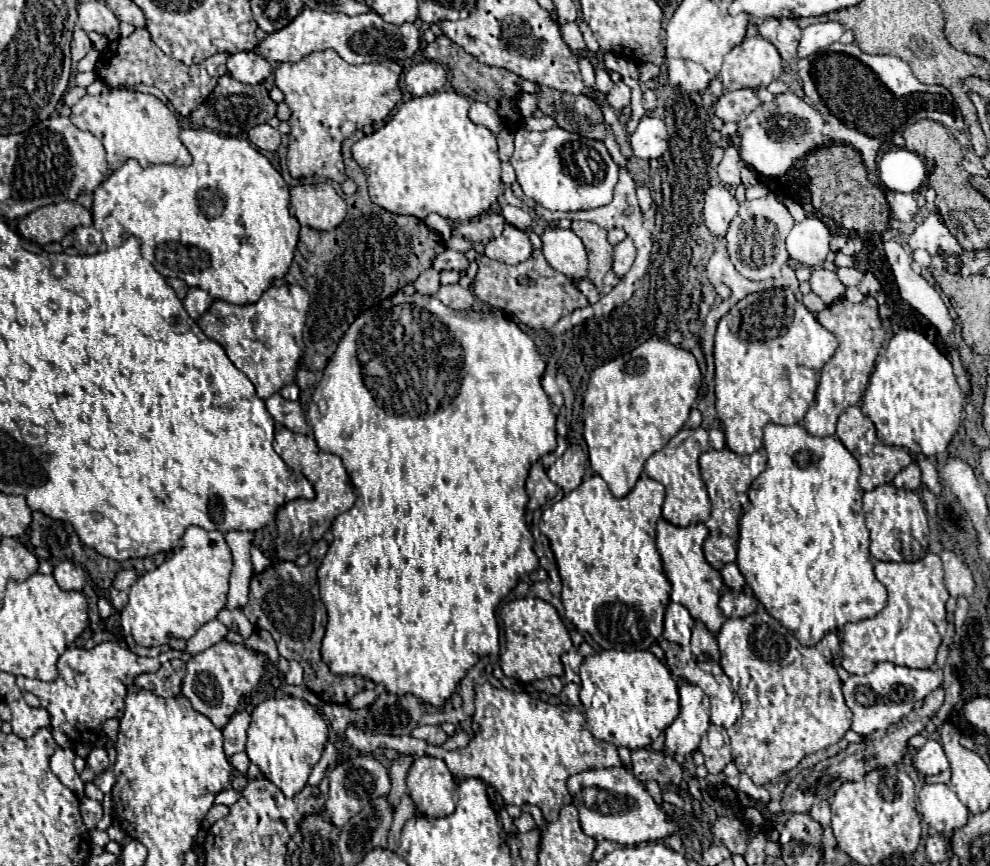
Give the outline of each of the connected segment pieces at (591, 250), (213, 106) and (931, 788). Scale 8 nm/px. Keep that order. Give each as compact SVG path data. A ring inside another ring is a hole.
M572 222L572 232L586 246L588 280L602 290L602 278L612 268L612 246L606 240L606 230L592 222Z
M224 74L218 78L218 84L210 92L210 96L190 114L190 120L198 128L204 126L204 128L220 132L220 134L246 138L254 126L264 124L276 116L276 106L278 104L268 96L268 90L262 84L258 84L258 86L242 84L242 82L234 80L232 76Z
M926 784L918 798L922 820L940 834L950 836L956 828L962 828L968 822L970 810L946 784Z

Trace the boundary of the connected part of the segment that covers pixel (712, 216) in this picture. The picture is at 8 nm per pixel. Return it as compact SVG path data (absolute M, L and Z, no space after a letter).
M722 184L710 186L706 190L702 216L704 216L706 228L714 236L724 238L728 232L728 226L736 214L738 214L738 202Z

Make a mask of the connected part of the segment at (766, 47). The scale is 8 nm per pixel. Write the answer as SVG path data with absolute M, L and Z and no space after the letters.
M762 36L746 38L736 46L722 64L720 80L724 88L760 88L768 86L782 74L782 58L776 52L776 46L764 40Z

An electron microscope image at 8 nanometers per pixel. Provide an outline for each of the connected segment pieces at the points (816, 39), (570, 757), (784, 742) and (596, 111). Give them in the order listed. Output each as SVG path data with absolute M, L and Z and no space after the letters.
M820 22L802 30L798 58L825 54L826 52L842 52L848 54L848 44L840 42L840 36L846 28L840 22Z
M492 684L476 686L476 712L474 722L480 724L480 732L467 747L446 751L416 738L388 738L388 736L364 736L356 728L348 728L346 740L361 753L373 753L378 746L408 752L416 758L434 756L443 759L448 770L458 778L482 778L488 782L506 804L536 805L548 822L554 822L560 808L566 806L572 796L566 788L566 780L582 772L584 768L610 768L620 762L618 748L610 742L598 740L586 726L586 712L582 706L546 704L530 698L526 692L510 692L506 688L494 688Z
M754 612L754 614L750 614L750 616L744 616L744 618L730 618L730 620L724 622L724 626L722 626L720 634L718 634L718 650L720 650L720 666L722 666L724 674L730 676L730 680L734 682L734 690L736 690L736 694L738 694L740 700L742 700L742 712L744 712L742 718L728 730L730 746L732 746L732 758L734 758L736 768L738 768L742 774L746 772L754 784L764 786L764 784L772 782L772 780L778 778L780 774L784 774L784 772L796 768L798 762L800 762L804 756L814 754L814 752L818 752L818 750L824 750L824 748L836 744L836 742L850 730L852 712L850 712L850 708L846 706L846 702L844 702L844 698L842 698L842 682L840 682L840 678L838 678L838 674L836 674L836 668L834 668L834 658L836 658L836 654L840 652L840 640L838 640L838 634L836 634L836 632L828 632L816 646L802 646L800 642L796 642L794 634L792 634L788 628L784 628L776 618L772 618L768 612Z
M540 86L538 108L546 114L556 118L558 126L576 132L584 138L604 140L606 138L606 124L600 106L588 96L574 96L556 92L552 88Z

